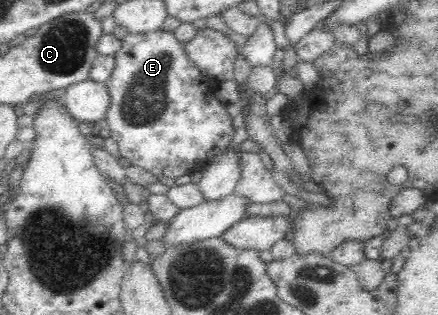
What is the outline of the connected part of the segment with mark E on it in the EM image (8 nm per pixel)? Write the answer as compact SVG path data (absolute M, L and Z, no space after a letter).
M175 32L129 33L106 84L112 104L104 119L119 146L121 160L159 178L202 172L231 147L238 132L228 104L216 97L218 82L202 72Z

